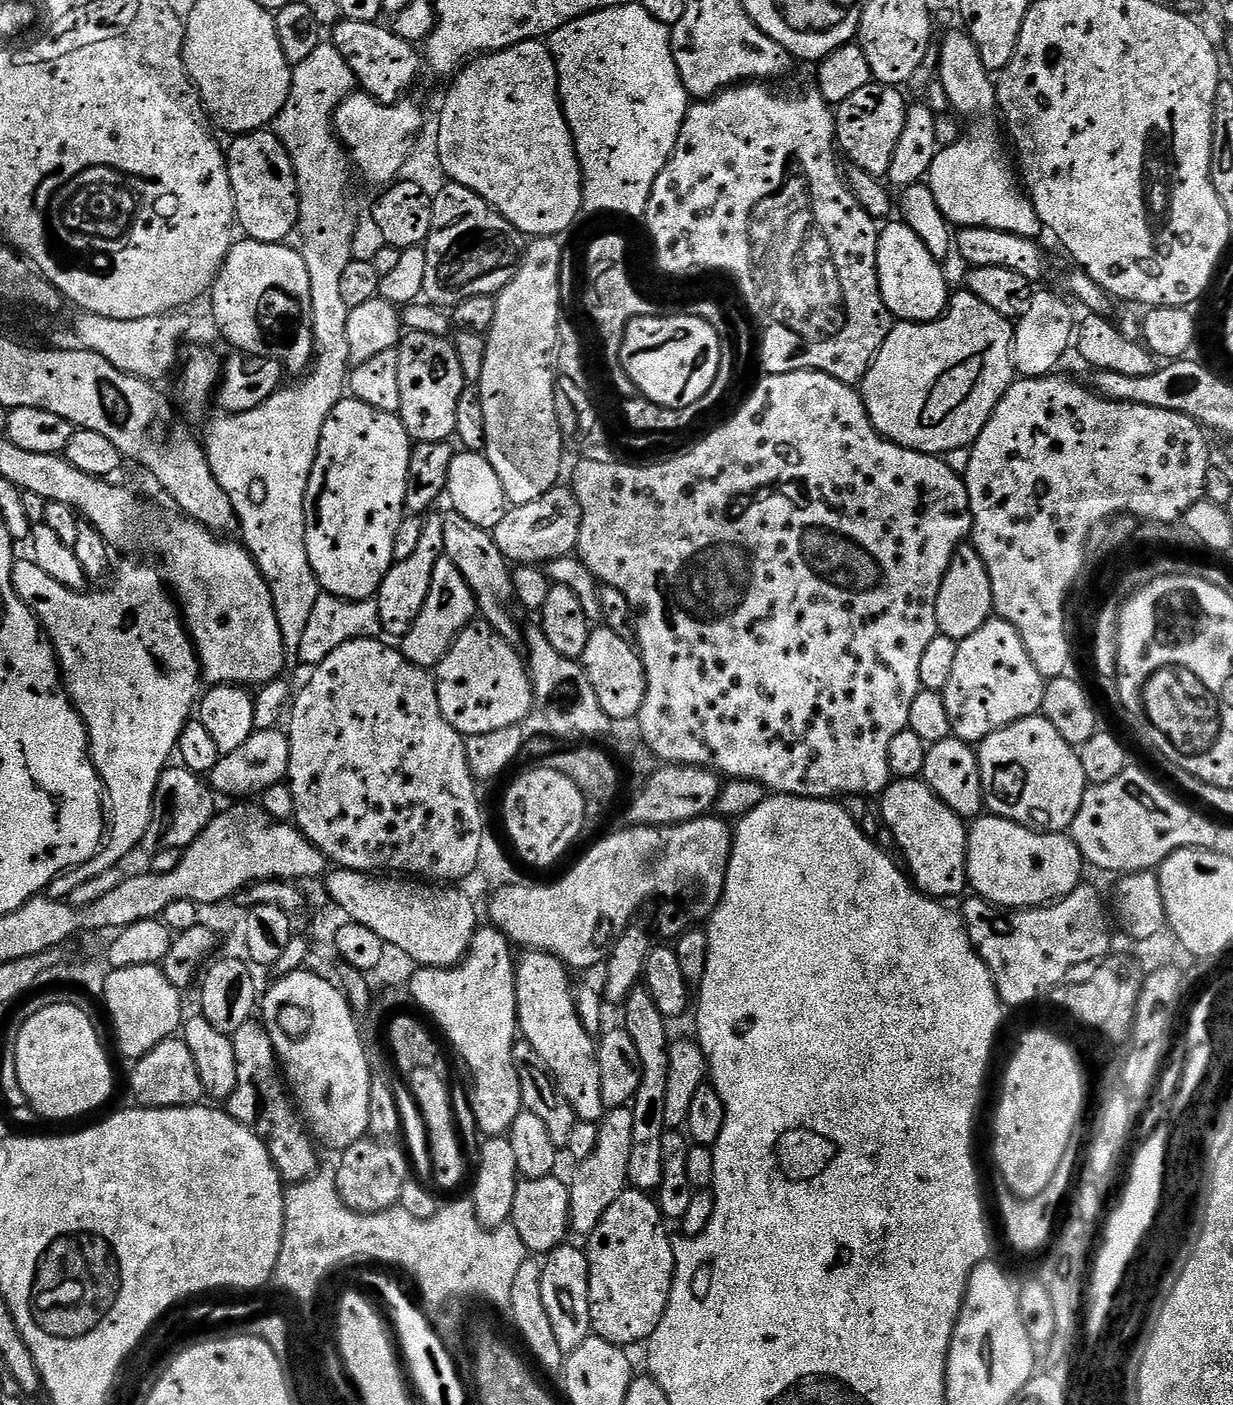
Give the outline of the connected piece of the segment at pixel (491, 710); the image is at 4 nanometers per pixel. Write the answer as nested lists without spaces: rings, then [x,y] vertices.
[[[483,622],[467,624],[460,631],[452,648],[444,656],[442,663],[435,669],[436,693],[442,706],[442,714],[454,730],[467,738],[478,734],[490,734],[494,730],[506,730],[518,722],[529,719],[534,712],[532,680],[528,677],[525,661],[516,653],[517,649],[508,644],[502,637]]]

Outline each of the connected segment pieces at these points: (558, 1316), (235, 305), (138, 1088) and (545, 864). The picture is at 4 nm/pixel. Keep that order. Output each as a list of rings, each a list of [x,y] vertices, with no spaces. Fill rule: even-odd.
[[[565,1242],[547,1253],[542,1264],[542,1302],[546,1306],[546,1314],[550,1314],[554,1338],[558,1338],[558,1346],[564,1353],[578,1350],[578,1346],[582,1346],[582,1342],[586,1342],[593,1335],[590,1322],[588,1258],[583,1247],[575,1248],[572,1242]]]
[[[247,238],[237,239],[224,259],[222,270],[216,276],[216,283],[210,289],[211,319],[214,321],[214,328],[216,326],[236,347],[233,349],[253,356],[273,356],[283,366],[285,373],[303,374],[308,371],[314,355],[310,270],[299,250],[288,247],[287,243],[267,244]]]
[[[173,1038],[158,1042],[150,1054],[131,1065],[132,1073],[128,1084],[132,1087],[132,1096],[142,1108],[186,1108],[196,1106],[205,1099],[202,1078],[198,1078],[198,1066],[190,1046],[182,1038]]]
[[[540,766],[533,772],[524,772],[508,788],[504,796],[504,828],[516,847],[516,852],[528,864],[536,868],[548,868],[576,839],[584,828],[586,813],[584,811],[584,799],[582,790],[566,778],[566,774],[558,774],[558,770],[550,770],[547,766]]]

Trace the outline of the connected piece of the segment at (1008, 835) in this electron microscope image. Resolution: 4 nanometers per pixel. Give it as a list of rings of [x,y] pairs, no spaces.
[[[984,814],[968,828],[968,882],[971,891],[1000,908],[1039,908],[1074,891],[1082,883],[1080,876],[1086,869],[1086,861],[1071,835],[1059,832],[1038,832],[1025,828],[1001,816]]]

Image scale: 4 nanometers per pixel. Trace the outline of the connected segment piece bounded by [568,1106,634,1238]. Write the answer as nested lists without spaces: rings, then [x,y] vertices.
[[[631,1107],[613,1108],[605,1111],[603,1120],[598,1124],[598,1142],[590,1155],[579,1161],[575,1165],[576,1173],[573,1174],[572,1180],[568,1184],[568,1193],[570,1194],[570,1214],[568,1223],[571,1231],[580,1235],[580,1238],[588,1237],[602,1222],[602,1214],[614,1206],[614,1202],[629,1187],[628,1171],[630,1170],[630,1146],[634,1146],[634,1114]]]

